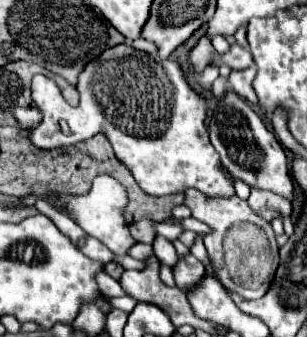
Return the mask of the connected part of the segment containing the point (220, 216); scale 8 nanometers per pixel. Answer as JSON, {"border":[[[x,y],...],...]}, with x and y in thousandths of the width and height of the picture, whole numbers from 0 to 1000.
{"border":[[[606,561],[599,567],[599,608],[625,626],[625,644],[671,662],[691,685],[664,697],[664,727],[671,727],[671,745],[678,745],[678,763],[684,763],[684,780],[691,780],[691,798],[710,804],[730,792],[730,774],[723,774],[723,703],[736,691],[736,680],[762,662],[762,656],[827,656],[834,668],[853,668],[853,680],[873,691],[873,715],[879,715],[879,733],[886,745],[906,748],[909,733],[899,718],[899,697],[886,677],[886,668],[847,644],[840,632],[827,632],[808,608],[808,596],[782,591],[775,579],[756,579],[756,585],[678,585],[664,573],[651,573],[645,561]]]}

